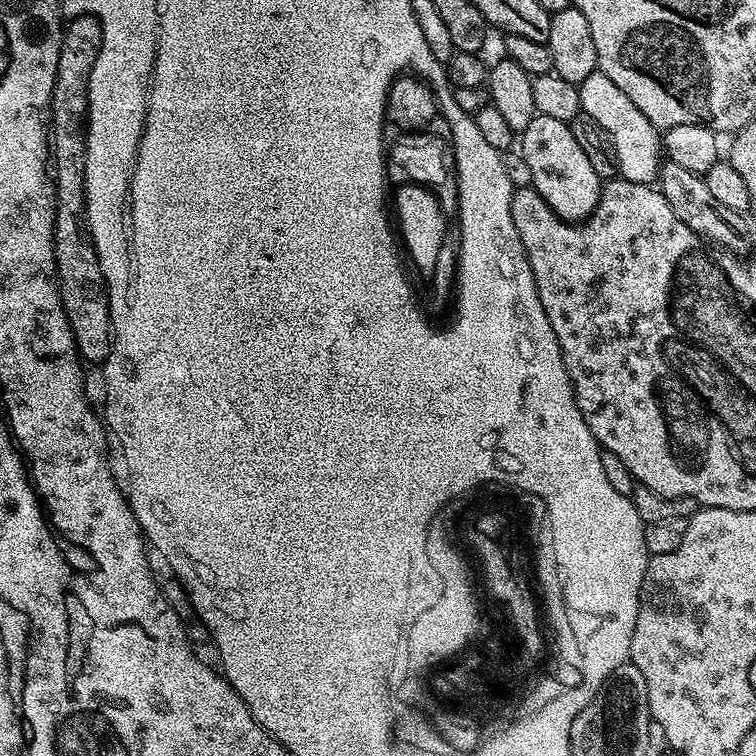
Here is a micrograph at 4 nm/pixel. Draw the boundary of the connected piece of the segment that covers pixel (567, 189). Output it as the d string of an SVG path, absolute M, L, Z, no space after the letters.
M537 114L518 136L518 153L530 166L532 189L564 220L579 222L590 216L600 201L602 181L574 139L569 121Z

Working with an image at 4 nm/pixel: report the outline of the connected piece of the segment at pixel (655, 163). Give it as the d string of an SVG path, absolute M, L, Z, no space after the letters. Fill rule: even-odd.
M598 68L586 76L578 90L581 111L603 129L612 144L621 179L639 184L655 183L662 163L662 140L659 131L642 114L642 110Z

